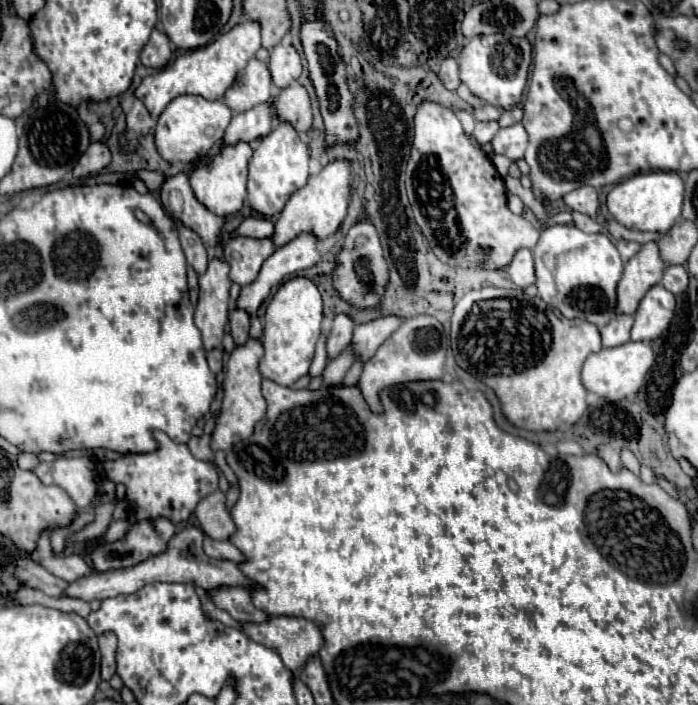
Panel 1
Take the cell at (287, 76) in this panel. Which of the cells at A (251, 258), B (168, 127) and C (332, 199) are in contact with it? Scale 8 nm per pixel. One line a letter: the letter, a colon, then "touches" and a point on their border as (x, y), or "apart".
A: apart
B: apart
C: apart

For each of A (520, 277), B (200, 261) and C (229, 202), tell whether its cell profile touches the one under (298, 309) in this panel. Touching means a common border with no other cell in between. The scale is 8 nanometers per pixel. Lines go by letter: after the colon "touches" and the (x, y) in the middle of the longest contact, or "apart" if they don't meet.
A: apart
B: apart
C: apart

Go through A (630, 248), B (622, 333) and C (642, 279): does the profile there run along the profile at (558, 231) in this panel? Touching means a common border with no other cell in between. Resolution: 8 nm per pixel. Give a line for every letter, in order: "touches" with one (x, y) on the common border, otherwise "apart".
A: touches (618, 252)
B: touches (607, 322)
C: touches (616, 288)

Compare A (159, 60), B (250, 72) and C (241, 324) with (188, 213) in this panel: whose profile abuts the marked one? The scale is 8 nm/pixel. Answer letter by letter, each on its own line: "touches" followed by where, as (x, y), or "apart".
A: apart
B: apart
C: apart

